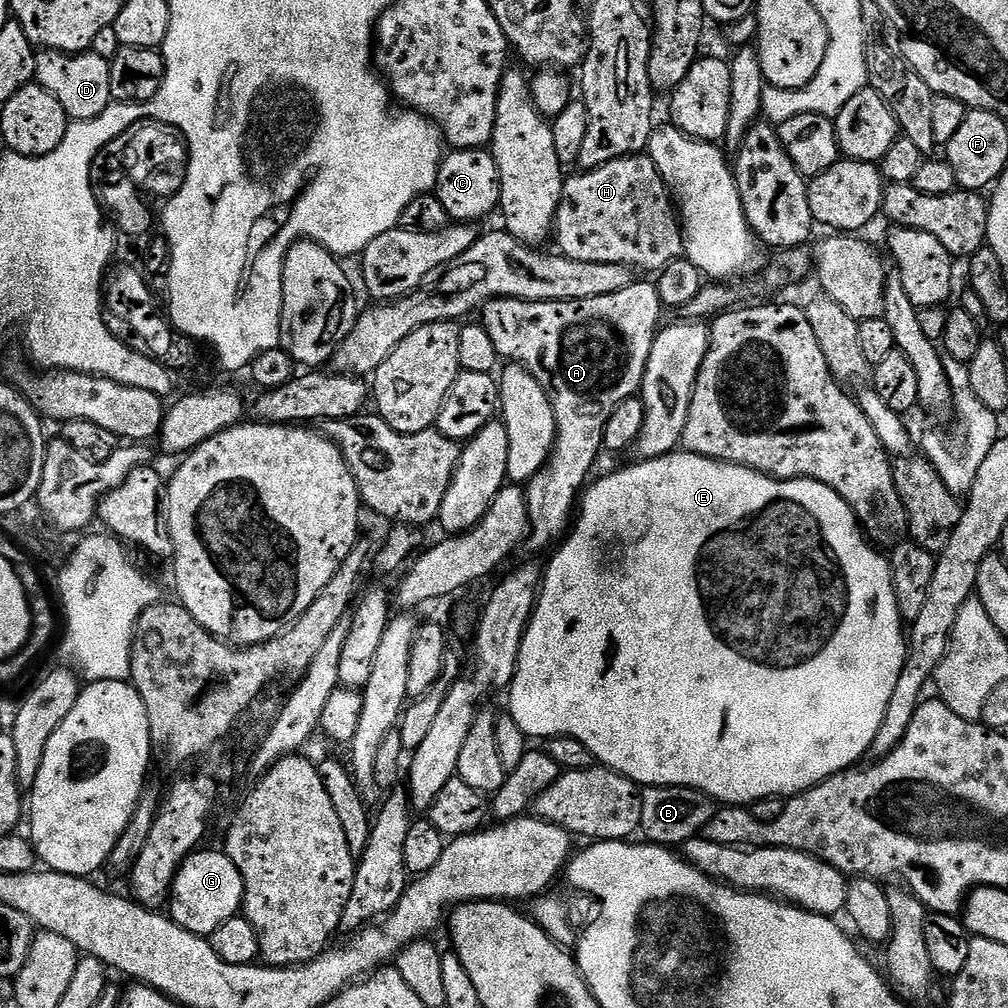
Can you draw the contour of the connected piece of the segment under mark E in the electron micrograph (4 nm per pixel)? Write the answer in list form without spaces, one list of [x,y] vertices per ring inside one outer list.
[[[677,450],[666,456],[653,460],[640,460],[629,468],[620,468],[600,481],[589,483],[578,504],[578,515],[574,527],[563,537],[562,543],[551,553],[552,561],[543,569],[540,594],[536,598],[536,609],[524,631],[520,643],[520,653],[516,663],[516,672],[511,678],[508,692],[507,711],[514,722],[523,730],[525,737],[568,736],[577,740],[590,750],[593,761],[613,772],[630,778],[638,786],[671,786],[673,788],[693,788],[712,797],[713,801],[724,806],[750,806],[755,800],[765,800],[771,796],[791,798],[799,792],[812,788],[828,780],[834,774],[853,767],[863,752],[867,753],[874,742],[874,734],[882,726],[882,718],[886,718],[886,706],[890,706],[890,697],[894,695],[894,686],[898,686],[898,674],[902,674],[904,660],[908,656],[906,643],[906,624],[898,614],[898,602],[894,598],[894,582],[892,581],[892,565],[883,551],[877,550],[862,531],[860,521],[852,513],[852,508],[833,488],[817,480],[778,480],[767,476],[765,472],[755,472],[753,468],[744,468],[740,464],[728,464],[724,460],[711,460],[693,452]]]

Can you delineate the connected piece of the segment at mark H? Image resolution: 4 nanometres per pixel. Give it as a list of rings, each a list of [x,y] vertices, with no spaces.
[[[637,154],[635,156],[623,156],[614,162],[606,162],[606,166],[598,166],[587,170],[577,171],[577,176],[569,175],[564,181],[564,189],[562,190],[562,198],[560,205],[556,211],[556,223],[554,225],[554,241],[559,251],[566,258],[577,260],[578,262],[590,262],[591,264],[621,264],[627,268],[640,272],[652,272],[658,274],[670,262],[681,259],[684,256],[684,234],[680,227],[678,213],[669,192],[666,182],[662,178],[662,174],[658,170],[658,166],[646,154]]]

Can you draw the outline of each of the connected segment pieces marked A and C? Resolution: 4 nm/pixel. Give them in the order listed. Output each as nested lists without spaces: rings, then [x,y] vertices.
[[[633,282],[626,290],[618,290],[618,294],[602,294],[602,298],[582,298],[570,302],[490,300],[484,305],[482,323],[494,342],[494,350],[498,350],[505,361],[525,368],[539,382],[542,390],[546,390],[546,398],[556,419],[556,443],[552,453],[524,488],[530,529],[526,548],[530,551],[551,549],[569,531],[574,509],[589,483],[588,475],[596,459],[602,456],[604,431],[606,422],[610,422],[610,414],[614,414],[614,410],[622,406],[626,398],[641,391],[646,362],[650,362],[654,338],[662,327],[660,312],[662,305],[656,285],[652,282]]]
[[[457,148],[440,162],[434,195],[442,202],[446,214],[456,222],[484,220],[500,207],[498,166],[491,151],[479,148]]]

